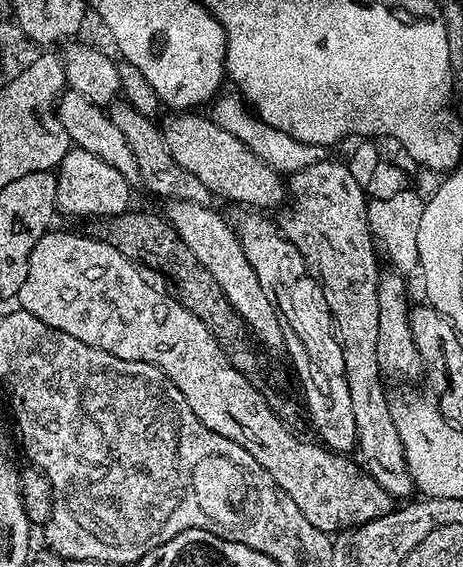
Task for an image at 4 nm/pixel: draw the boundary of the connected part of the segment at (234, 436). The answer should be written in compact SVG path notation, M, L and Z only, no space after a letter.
M56 231L45 232L30 254L30 270L26 270L26 282L22 282L18 297L23 311L34 314L34 318L42 318L42 322L46 322L46 326L54 326L54 330L62 330L78 338L78 342L86 342L118 358L145 360L161 368L170 382L182 390L186 402L190 402L190 410L198 414L200 421L211 432L238 442L242 450L249 452L268 471L270 478L274 478L274 482L278 482L278 486L294 498L294 506L298 506L298 510L302 510L302 514L306 514L318 530L336 534L343 529L340 528L343 524L362 525L376 516L392 512L393 496L378 486L378 482L374 482L367 472L357 465L356 469L354 465L347 464L343 455L329 452L319 443L307 444L299 440L297 433L283 424L274 410L270 410L264 395L245 376L238 374L234 366L230 366L212 331L167 291L159 292L137 265L114 250L114 246L106 246L106 242L94 240L87 234L79 236L76 232Z

